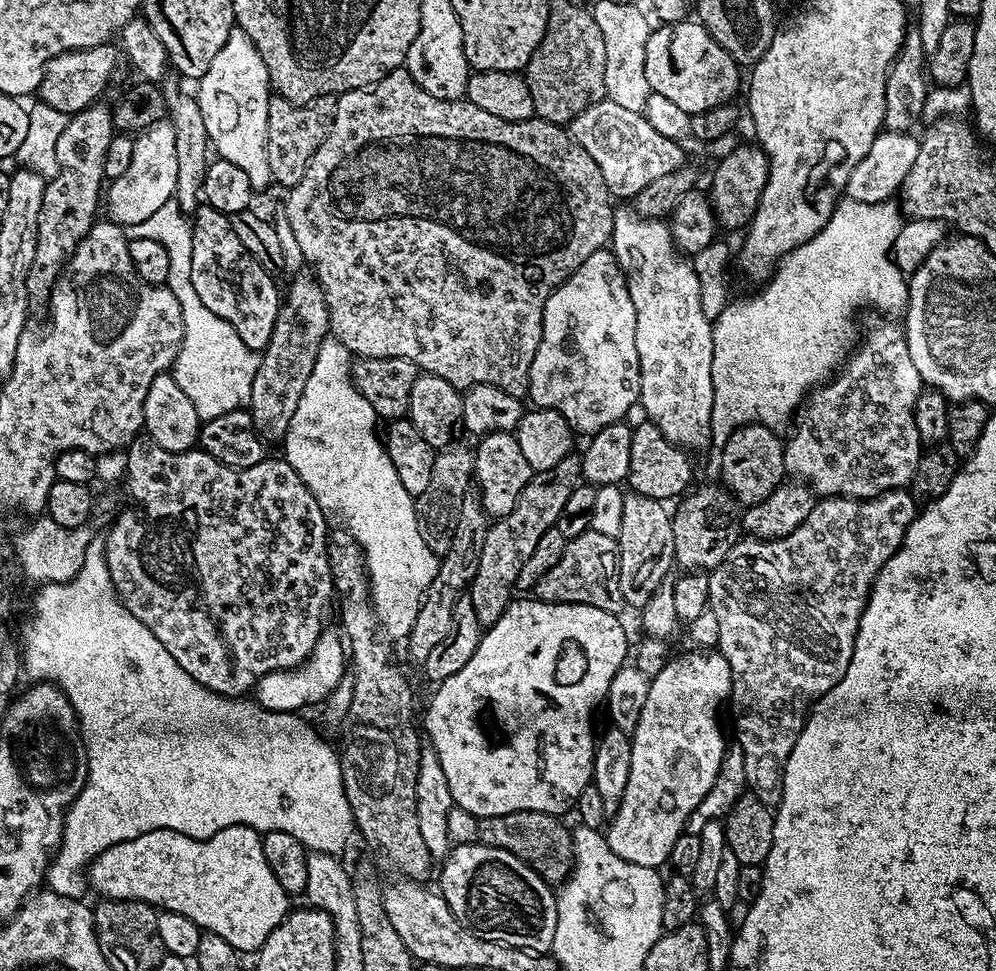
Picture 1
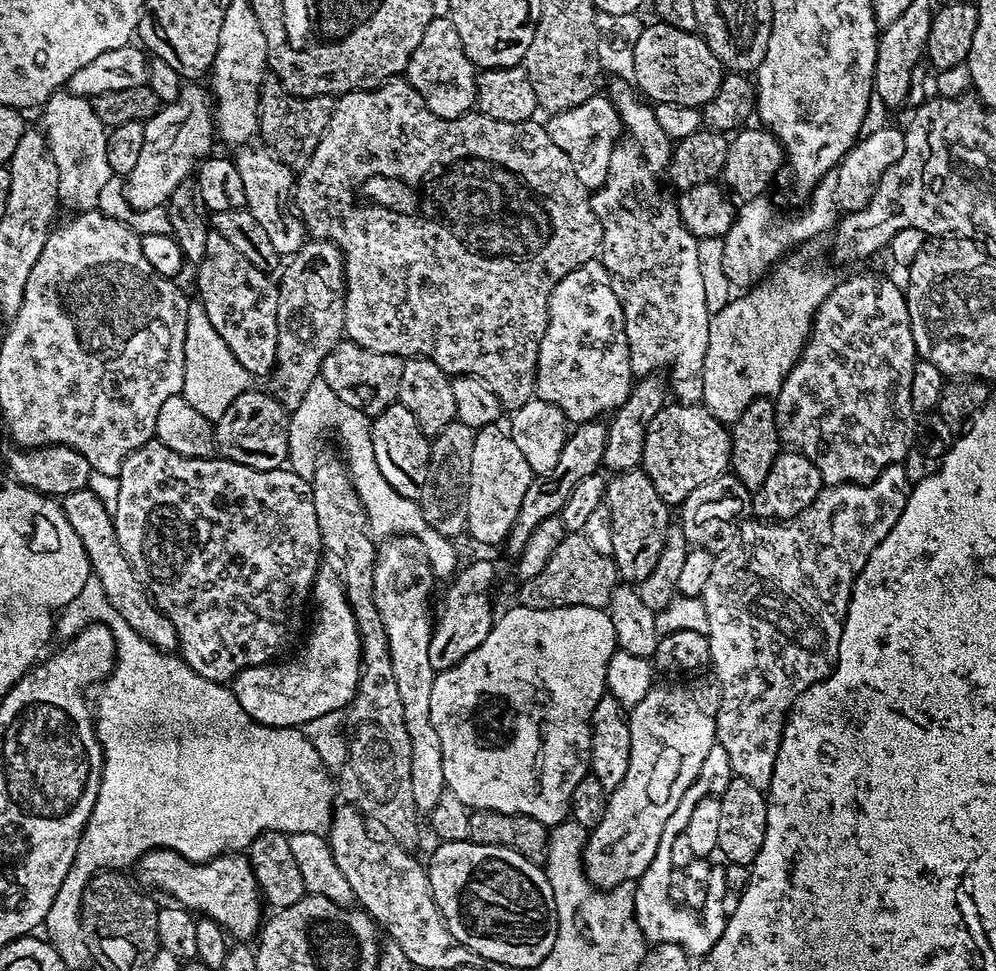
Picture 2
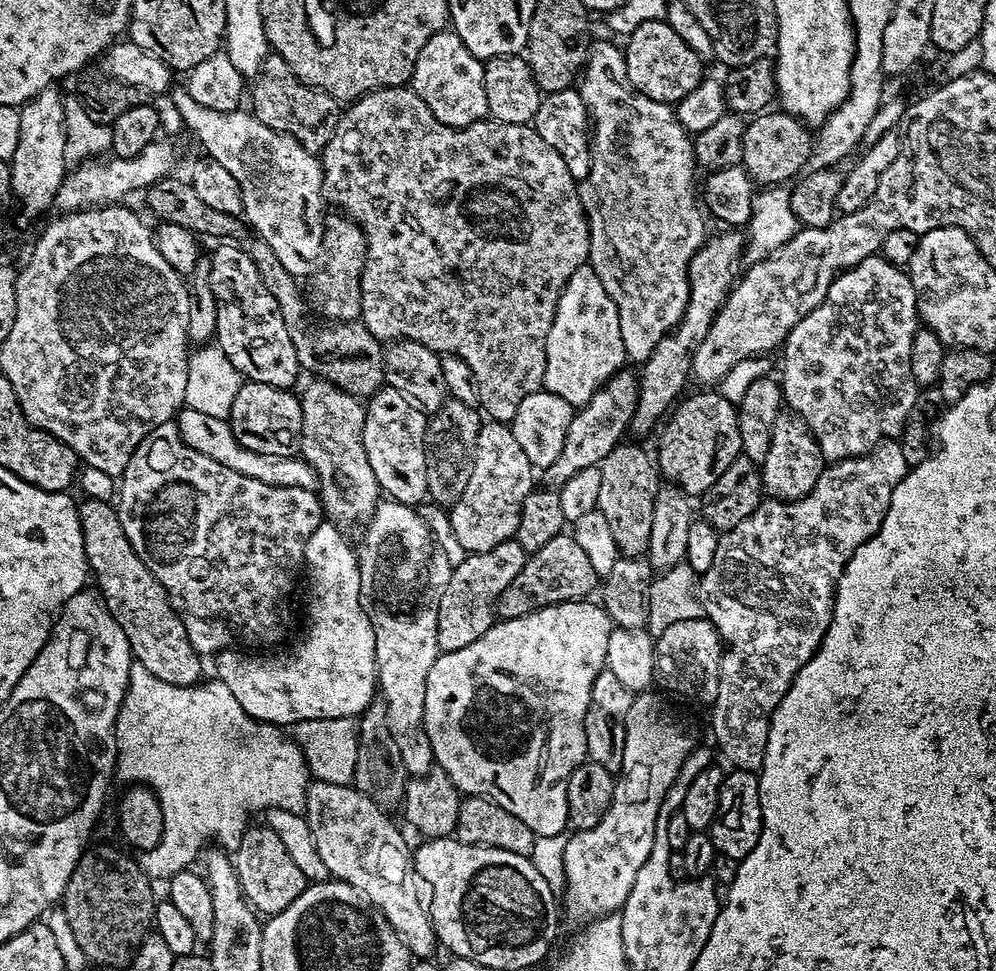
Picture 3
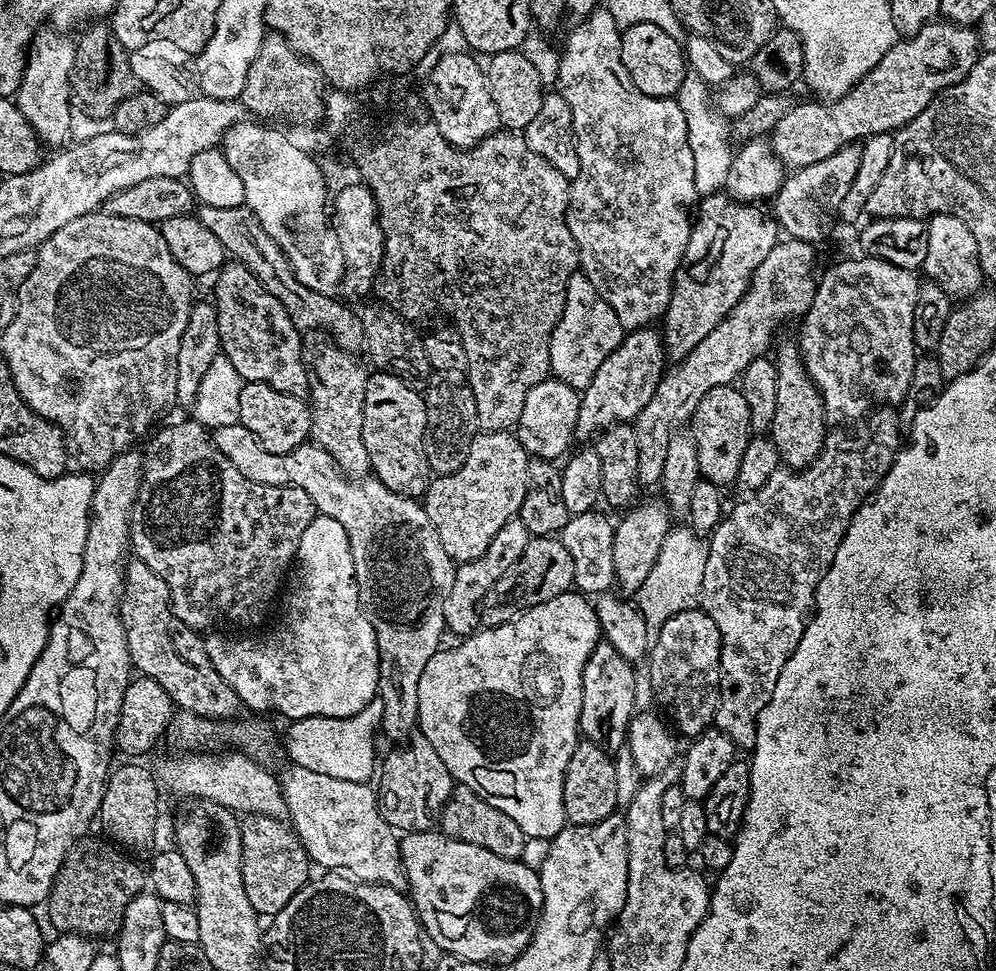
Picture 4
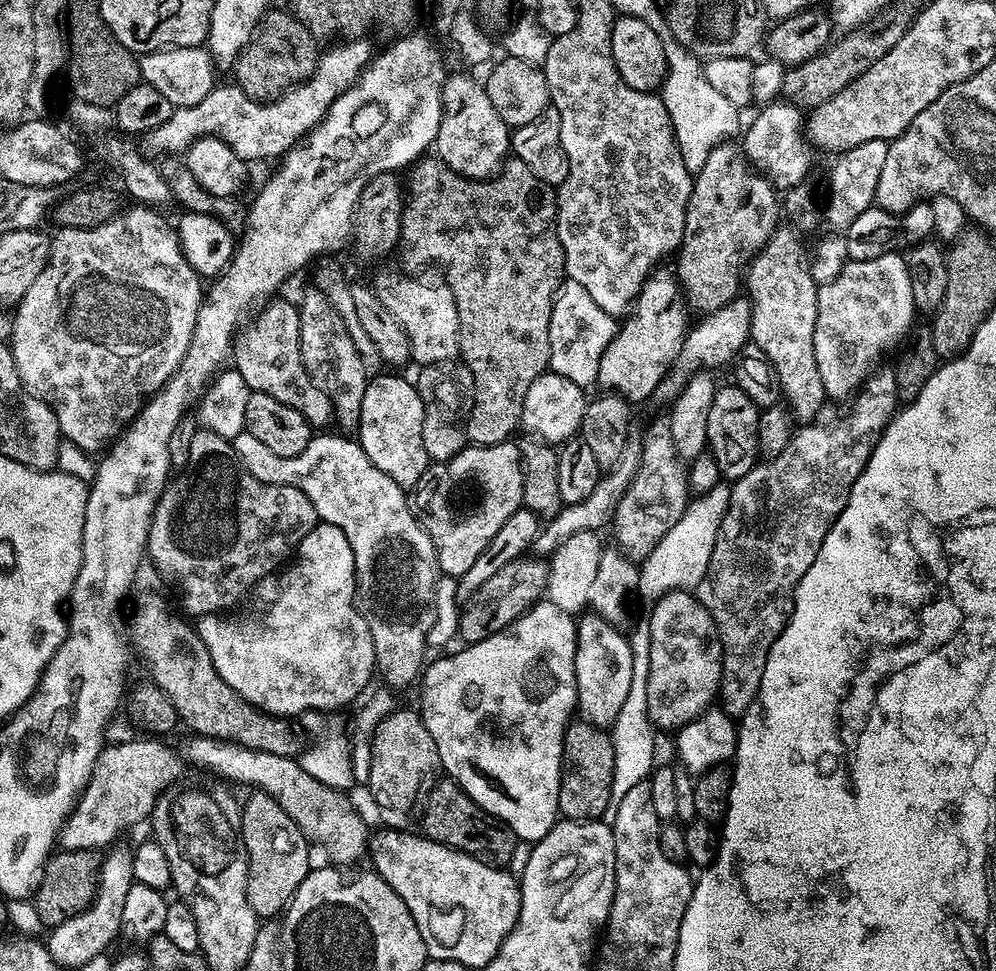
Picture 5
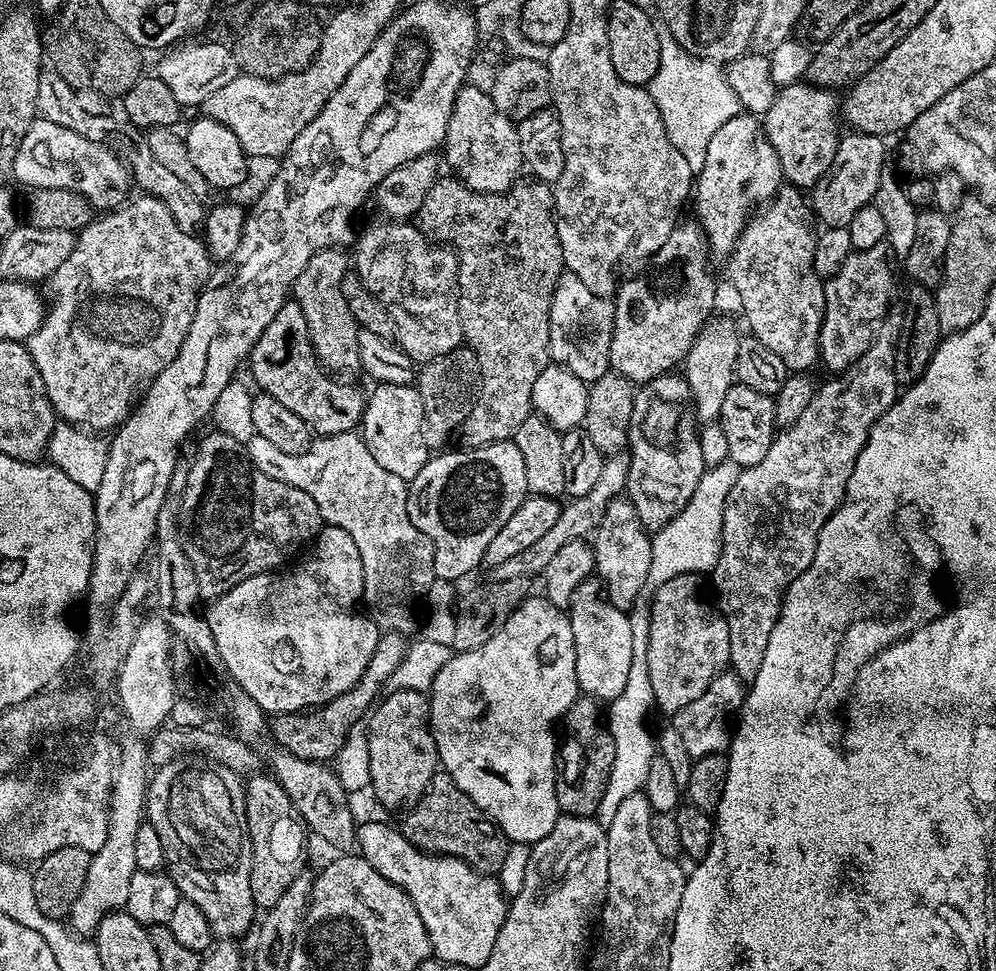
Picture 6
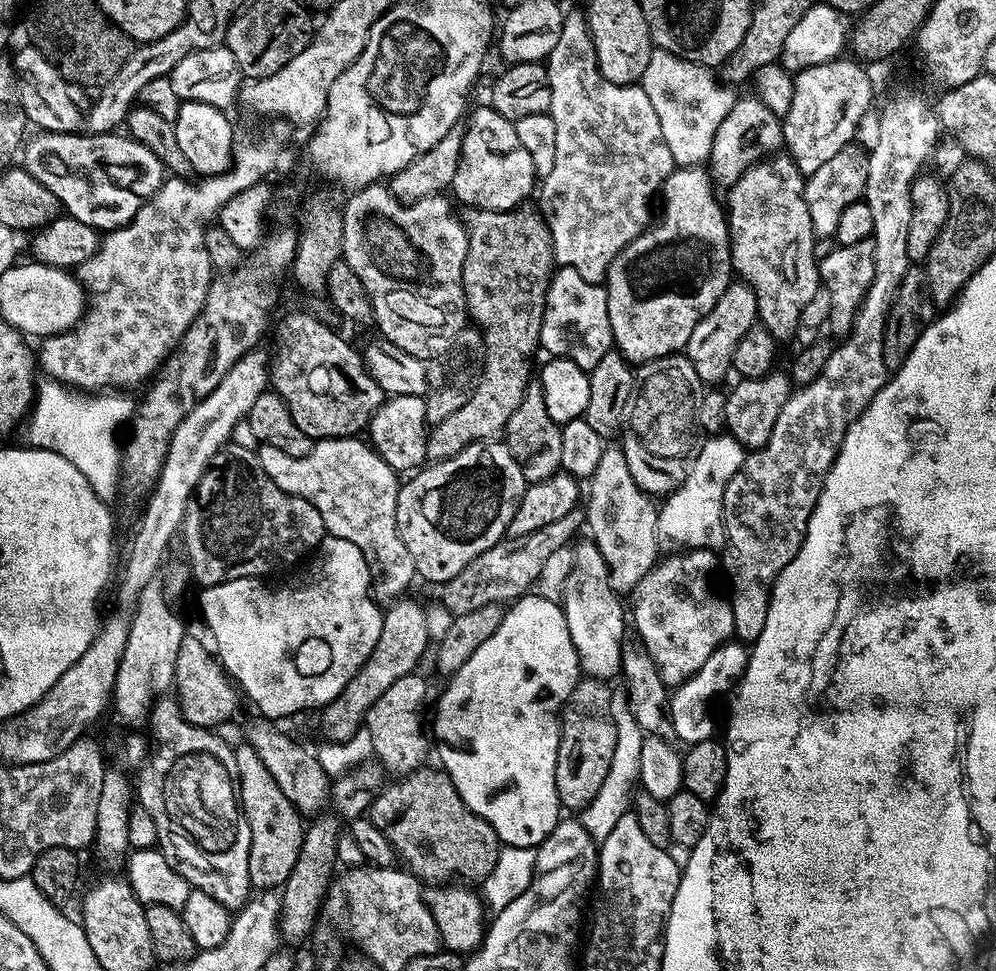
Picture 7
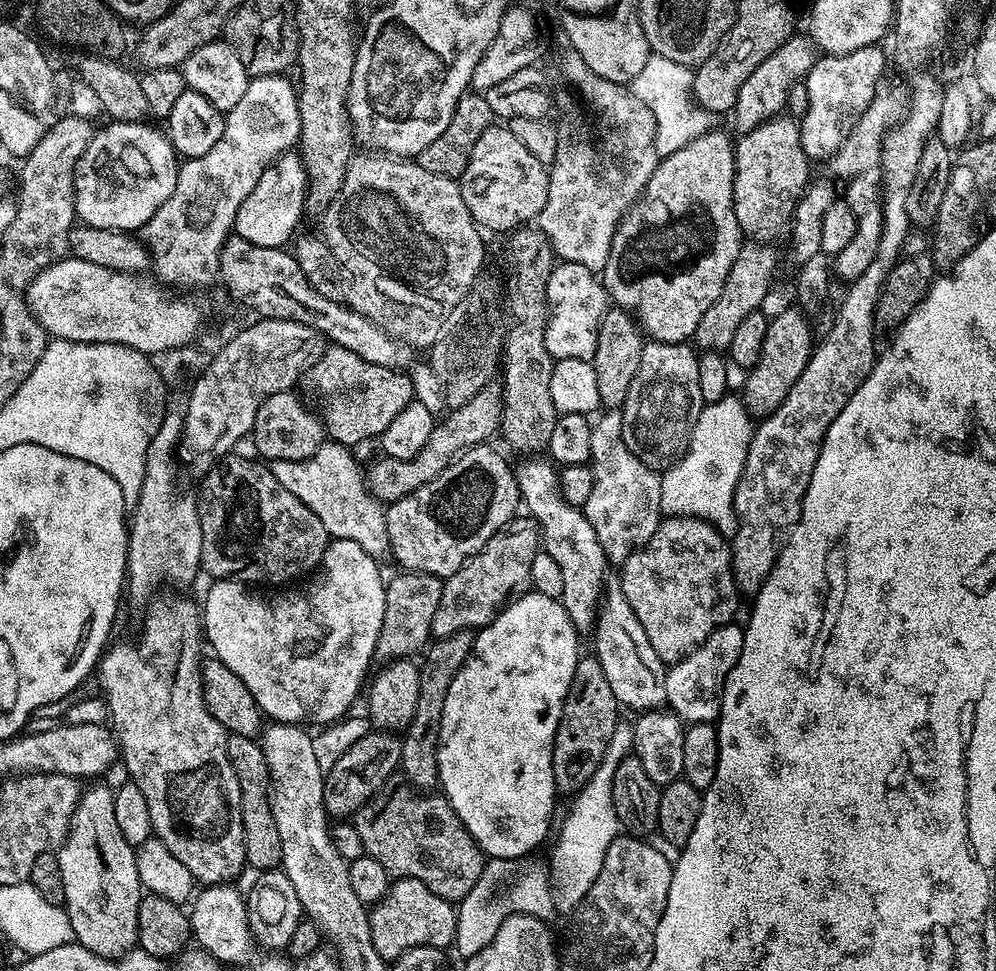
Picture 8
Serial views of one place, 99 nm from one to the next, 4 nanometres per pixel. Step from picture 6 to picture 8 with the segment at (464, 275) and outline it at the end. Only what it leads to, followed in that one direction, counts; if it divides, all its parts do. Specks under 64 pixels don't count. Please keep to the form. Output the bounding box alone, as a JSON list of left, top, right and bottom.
[366,382,504,505]

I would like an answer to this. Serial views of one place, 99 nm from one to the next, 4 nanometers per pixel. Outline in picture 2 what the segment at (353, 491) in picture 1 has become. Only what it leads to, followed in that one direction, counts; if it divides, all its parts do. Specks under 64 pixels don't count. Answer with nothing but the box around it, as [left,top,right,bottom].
[288,378,458,577]

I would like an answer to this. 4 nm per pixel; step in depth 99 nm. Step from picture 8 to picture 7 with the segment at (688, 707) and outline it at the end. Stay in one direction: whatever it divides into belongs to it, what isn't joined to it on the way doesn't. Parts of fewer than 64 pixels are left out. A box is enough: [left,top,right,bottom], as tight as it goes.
[669,642,749,745]

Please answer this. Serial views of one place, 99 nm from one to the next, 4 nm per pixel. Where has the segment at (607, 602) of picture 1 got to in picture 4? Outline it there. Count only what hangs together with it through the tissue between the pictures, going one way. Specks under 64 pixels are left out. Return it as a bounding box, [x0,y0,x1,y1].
[480,536,574,628]

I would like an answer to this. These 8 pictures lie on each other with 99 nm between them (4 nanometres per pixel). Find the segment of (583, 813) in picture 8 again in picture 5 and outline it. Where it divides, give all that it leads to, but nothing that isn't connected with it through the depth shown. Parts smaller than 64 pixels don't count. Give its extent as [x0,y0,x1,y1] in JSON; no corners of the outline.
[610,630,656,804]

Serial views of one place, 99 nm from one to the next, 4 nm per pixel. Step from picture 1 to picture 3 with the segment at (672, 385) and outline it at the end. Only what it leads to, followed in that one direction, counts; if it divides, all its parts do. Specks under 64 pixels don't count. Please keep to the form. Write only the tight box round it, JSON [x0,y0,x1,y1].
[578,40,706,362]

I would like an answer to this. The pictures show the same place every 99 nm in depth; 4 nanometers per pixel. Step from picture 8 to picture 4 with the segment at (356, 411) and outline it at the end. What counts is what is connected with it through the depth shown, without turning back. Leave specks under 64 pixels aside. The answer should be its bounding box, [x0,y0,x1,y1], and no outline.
[215,262,308,396]

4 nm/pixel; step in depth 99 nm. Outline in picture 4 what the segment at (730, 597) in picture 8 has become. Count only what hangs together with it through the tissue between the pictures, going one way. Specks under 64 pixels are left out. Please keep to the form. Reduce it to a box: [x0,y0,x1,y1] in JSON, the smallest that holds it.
[646,607,720,738]

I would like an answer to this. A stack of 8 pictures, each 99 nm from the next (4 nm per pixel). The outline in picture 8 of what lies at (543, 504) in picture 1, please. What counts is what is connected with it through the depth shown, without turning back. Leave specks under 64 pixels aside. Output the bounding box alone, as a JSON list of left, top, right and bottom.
[602,130,742,344]

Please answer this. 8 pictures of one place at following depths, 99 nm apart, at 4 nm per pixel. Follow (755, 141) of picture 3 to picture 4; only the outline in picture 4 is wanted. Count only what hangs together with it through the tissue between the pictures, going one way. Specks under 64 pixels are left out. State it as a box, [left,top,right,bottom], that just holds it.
[770,22,980,170]

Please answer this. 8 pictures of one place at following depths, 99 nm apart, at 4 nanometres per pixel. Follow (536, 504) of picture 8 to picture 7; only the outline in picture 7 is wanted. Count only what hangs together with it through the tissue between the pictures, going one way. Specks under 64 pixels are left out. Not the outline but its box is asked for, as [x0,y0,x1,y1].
[562,538,626,682]

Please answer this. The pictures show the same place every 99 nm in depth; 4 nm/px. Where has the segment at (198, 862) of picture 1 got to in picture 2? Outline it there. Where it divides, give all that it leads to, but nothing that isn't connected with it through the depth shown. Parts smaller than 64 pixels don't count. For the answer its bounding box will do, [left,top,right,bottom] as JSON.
[134,848,262,941]

